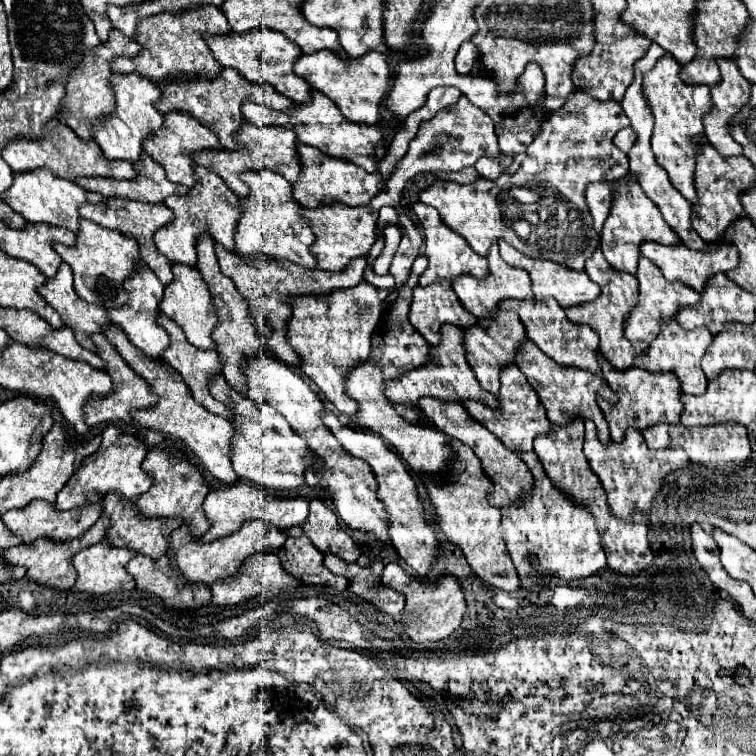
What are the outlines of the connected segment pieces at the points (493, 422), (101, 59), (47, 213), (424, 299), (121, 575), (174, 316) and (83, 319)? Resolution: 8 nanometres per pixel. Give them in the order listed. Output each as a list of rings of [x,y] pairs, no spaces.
[[[509,365],[501,371],[501,393],[497,399],[501,403],[499,413],[491,411],[479,401],[465,401],[465,409],[513,453],[533,451],[533,439],[537,435],[545,435],[547,431],[551,431],[551,423],[543,411],[543,403],[539,403],[539,397],[535,395],[535,389],[531,387],[531,383],[527,383],[527,377],[515,365]]]
[[[113,29],[109,41],[101,47],[87,51],[83,65],[67,79],[67,95],[63,99],[63,121],[69,125],[81,139],[89,141],[93,137],[93,125],[107,119],[115,107],[115,93],[111,87],[111,61],[113,57],[135,57],[141,53],[141,45],[131,37],[123,35],[119,29]]]
[[[37,169],[31,173],[15,173],[15,183],[5,195],[1,195],[5,203],[11,205],[17,213],[21,213],[29,223],[47,223],[55,227],[65,227],[73,233],[79,231],[79,205],[83,203],[105,203],[105,199],[97,193],[81,189],[77,183],[55,177],[47,169]]]
[[[441,279],[431,287],[415,287],[409,321],[433,347],[437,347],[441,343],[443,325],[449,323],[463,329],[471,327],[475,317],[461,307],[451,281]]]
[[[107,543],[85,547],[71,559],[71,565],[77,571],[77,581],[71,591],[91,593],[91,595],[131,591],[135,587],[135,581],[125,571],[125,563],[133,555],[135,553],[129,549],[109,547]]]
[[[173,265],[173,275],[175,279],[171,285],[165,287],[159,309],[163,311],[163,315],[167,315],[185,331],[187,341],[191,345],[195,345],[197,349],[217,349],[217,343],[213,341],[213,331],[219,325],[217,321],[219,317],[217,317],[217,307],[213,307],[213,299],[205,281],[201,279],[197,269],[187,265]]]
[[[61,263],[57,275],[49,279],[47,285],[39,289],[39,293],[61,315],[63,323],[73,329],[77,343],[97,353],[97,347],[91,341],[91,333],[101,333],[109,323],[109,315],[103,307],[89,305],[79,299],[79,295],[75,295],[71,267]]]

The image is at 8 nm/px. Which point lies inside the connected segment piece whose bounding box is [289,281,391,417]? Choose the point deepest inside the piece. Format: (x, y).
(332, 335)

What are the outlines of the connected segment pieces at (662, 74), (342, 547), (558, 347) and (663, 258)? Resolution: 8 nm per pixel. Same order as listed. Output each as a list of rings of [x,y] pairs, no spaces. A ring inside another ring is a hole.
[[[665,55],[657,61],[655,69],[643,77],[643,91],[647,95],[647,101],[651,105],[653,117],[655,117],[655,129],[651,135],[651,147],[655,153],[657,163],[667,171],[671,185],[691,203],[697,203],[697,191],[695,191],[695,159],[699,151],[703,151],[703,141],[697,139],[703,135],[703,117],[707,111],[711,111],[711,93],[707,87],[691,87],[685,85],[679,79],[681,65],[671,59],[671,55]]]
[[[321,499],[311,501],[309,517],[303,525],[299,525],[299,529],[313,539],[313,545],[323,551],[323,555],[339,555],[347,563],[355,563],[361,555],[361,547],[345,529],[341,529],[335,513],[329,511]]]
[[[507,299],[499,303],[501,311],[515,311],[527,331],[527,337],[555,363],[567,365],[567,367],[579,367],[585,371],[593,371],[593,375],[601,375],[599,363],[597,363],[597,349],[599,349],[599,337],[591,327],[587,325],[575,325],[567,319],[565,311],[555,303],[555,299],[545,299],[545,301],[517,301],[517,299]]]
[[[643,243],[641,253],[661,269],[665,279],[671,279],[671,283],[683,283],[683,285],[691,287],[693,291],[699,291],[699,295],[703,295],[703,289],[707,287],[711,275],[727,273],[739,265],[739,253],[731,245],[729,247],[721,245],[717,251],[693,251],[685,245],[663,247],[657,243]]]

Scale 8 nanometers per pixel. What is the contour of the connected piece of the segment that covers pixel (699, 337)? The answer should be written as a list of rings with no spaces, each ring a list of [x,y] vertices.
[[[669,319],[667,323],[661,325],[661,335],[649,345],[647,353],[635,357],[635,367],[651,371],[653,375],[673,373],[681,381],[683,393],[703,395],[703,391],[707,391],[707,379],[701,371],[701,359],[703,359],[703,351],[707,351],[707,347],[711,345],[711,339],[713,337],[707,331],[707,327],[685,331],[675,319]]]

